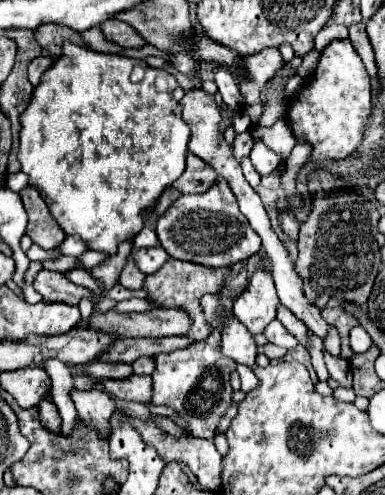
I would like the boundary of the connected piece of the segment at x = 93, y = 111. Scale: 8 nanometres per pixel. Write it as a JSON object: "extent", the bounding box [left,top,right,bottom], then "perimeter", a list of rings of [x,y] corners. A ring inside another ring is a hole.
{"extent":[18,42,190,256],"perimeter":[[[64,42],[62,50],[64,54],[48,72],[44,72],[28,110],[20,118],[22,132],[18,160],[22,172],[30,176],[28,184],[44,196],[50,214],[56,218],[64,234],[80,234],[88,250],[112,256],[118,252],[118,242],[132,240],[144,228],[142,212],[152,210],[164,188],[184,172],[190,138],[178,102],[184,96],[184,90],[172,74],[150,66],[144,68],[144,80],[132,84],[132,68],[142,64],[134,58],[100,54],[72,42]],[[156,82],[174,82],[174,94],[160,92],[154,86]]]}

